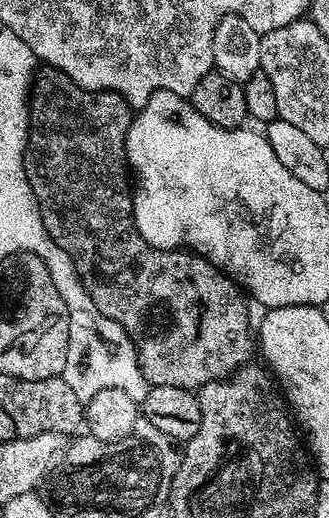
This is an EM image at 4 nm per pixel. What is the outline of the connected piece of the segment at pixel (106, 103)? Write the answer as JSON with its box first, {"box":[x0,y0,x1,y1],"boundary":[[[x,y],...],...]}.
{"box":[26,65,256,391],"boundary":[[[43,65],[41,69],[37,71],[34,75],[34,85],[33,90],[30,95],[30,135],[28,136],[28,144],[26,145],[26,175],[28,176],[28,180],[32,184],[32,192],[36,196],[36,204],[40,208],[40,216],[44,220],[44,224],[46,225],[46,231],[49,232],[50,237],[53,238],[54,242],[63,248],[70,247],[75,248],[74,246],[82,245],[84,249],[86,249],[86,254],[88,257],[94,261],[94,266],[99,270],[100,273],[106,277],[106,285],[101,286],[100,292],[105,297],[106,307],[101,310],[104,316],[108,316],[119,322],[127,332],[130,333],[131,340],[134,341],[134,346],[138,350],[138,363],[140,364],[140,368],[144,372],[144,376],[146,377],[147,383],[150,386],[175,386],[176,388],[184,388],[185,390],[193,390],[197,391],[204,384],[208,384],[209,382],[215,382],[216,380],[220,380],[221,378],[228,378],[231,374],[234,373],[235,370],[239,370],[240,367],[247,365],[251,361],[250,353],[255,353],[256,350],[256,338],[252,333],[252,322],[250,326],[250,310],[246,307],[246,302],[248,303],[248,298],[245,293],[240,289],[238,283],[233,282],[226,274],[223,274],[221,270],[218,269],[217,266],[213,266],[210,262],[206,261],[205,258],[198,257],[197,254],[193,252],[187,252],[185,249],[179,248],[176,250],[158,250],[154,246],[150,246],[147,242],[143,240],[140,236],[140,232],[134,226],[134,199],[132,197],[131,187],[126,187],[126,174],[128,178],[128,163],[126,160],[126,133],[128,132],[128,128],[130,127],[130,119],[132,117],[132,107],[127,104],[124,100],[124,96],[120,96],[116,92],[112,92],[111,90],[89,90],[88,88],[80,88],[80,84],[76,84],[72,81],[68,76],[64,76],[64,72],[60,72],[56,68],[52,68],[48,65]]]}

